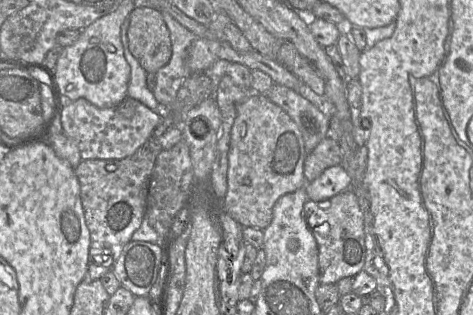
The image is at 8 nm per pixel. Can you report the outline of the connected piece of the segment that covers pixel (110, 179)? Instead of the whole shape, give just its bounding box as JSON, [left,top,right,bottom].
[74,111,172,280]

